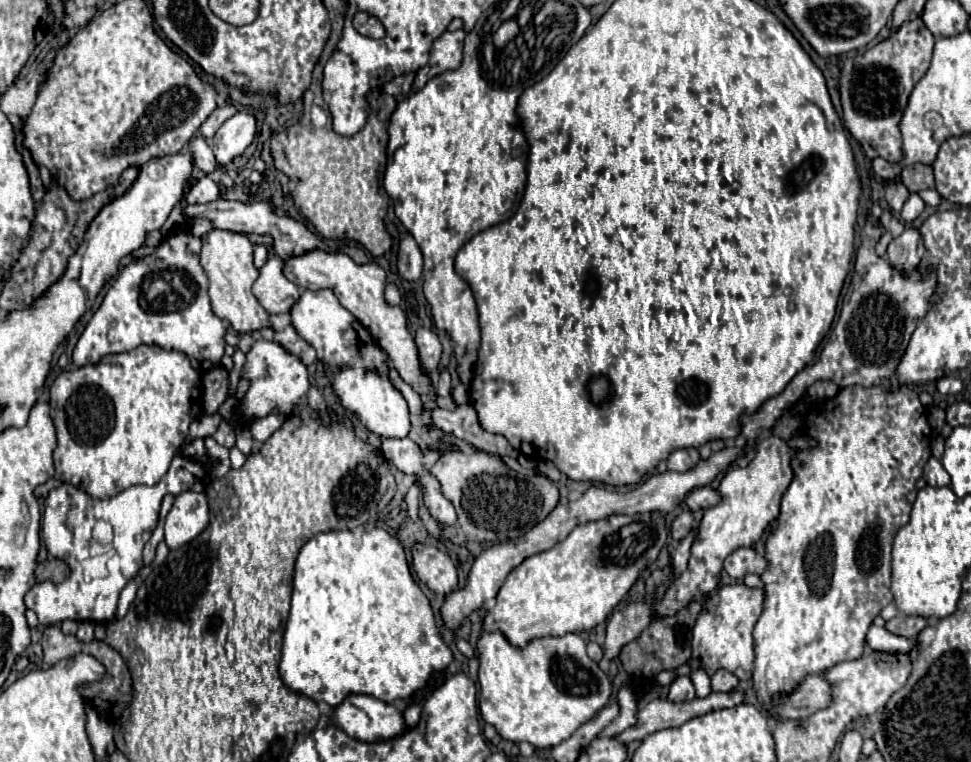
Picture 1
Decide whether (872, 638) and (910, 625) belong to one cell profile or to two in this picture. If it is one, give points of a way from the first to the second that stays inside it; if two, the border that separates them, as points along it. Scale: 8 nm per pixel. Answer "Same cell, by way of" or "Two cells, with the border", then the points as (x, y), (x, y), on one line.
Two cells, with the border (885, 627), (890, 632), (892, 632), (892, 634), (897, 634), (898, 636), (903, 636), (904, 638), (916, 640)

